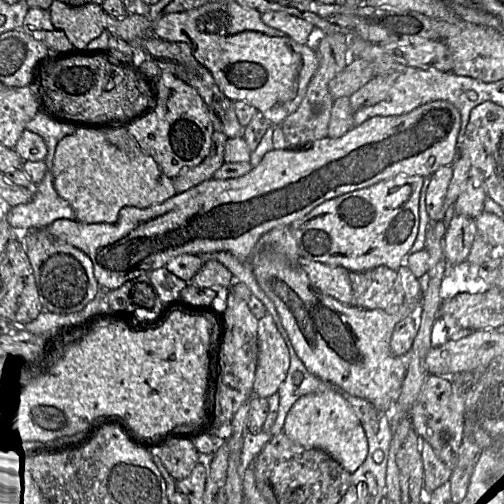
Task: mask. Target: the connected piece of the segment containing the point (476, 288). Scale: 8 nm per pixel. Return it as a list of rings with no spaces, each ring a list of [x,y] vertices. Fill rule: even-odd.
[[[445,260],[443,278],[439,287],[442,302],[459,293],[480,294],[489,290],[491,285],[478,275],[478,266],[463,261],[452,265]]]

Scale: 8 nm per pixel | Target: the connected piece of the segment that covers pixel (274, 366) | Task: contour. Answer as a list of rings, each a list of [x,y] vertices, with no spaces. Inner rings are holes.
[[[267,313],[258,320],[258,360],[253,395],[268,398],[275,394],[287,376],[290,355],[273,317]]]

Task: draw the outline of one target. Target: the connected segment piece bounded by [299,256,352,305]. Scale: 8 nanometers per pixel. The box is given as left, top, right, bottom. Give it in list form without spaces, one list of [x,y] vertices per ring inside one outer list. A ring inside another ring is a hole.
[[[302,256],[299,258],[299,264],[320,292],[342,304],[352,304],[352,287],[348,270],[314,262]]]

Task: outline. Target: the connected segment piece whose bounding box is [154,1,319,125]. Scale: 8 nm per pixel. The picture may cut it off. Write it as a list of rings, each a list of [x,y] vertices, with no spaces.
[[[234,1],[163,14],[154,23],[154,33],[163,40],[186,42],[229,99],[254,106],[273,125],[296,111],[319,65],[316,50],[264,24],[258,10]]]

